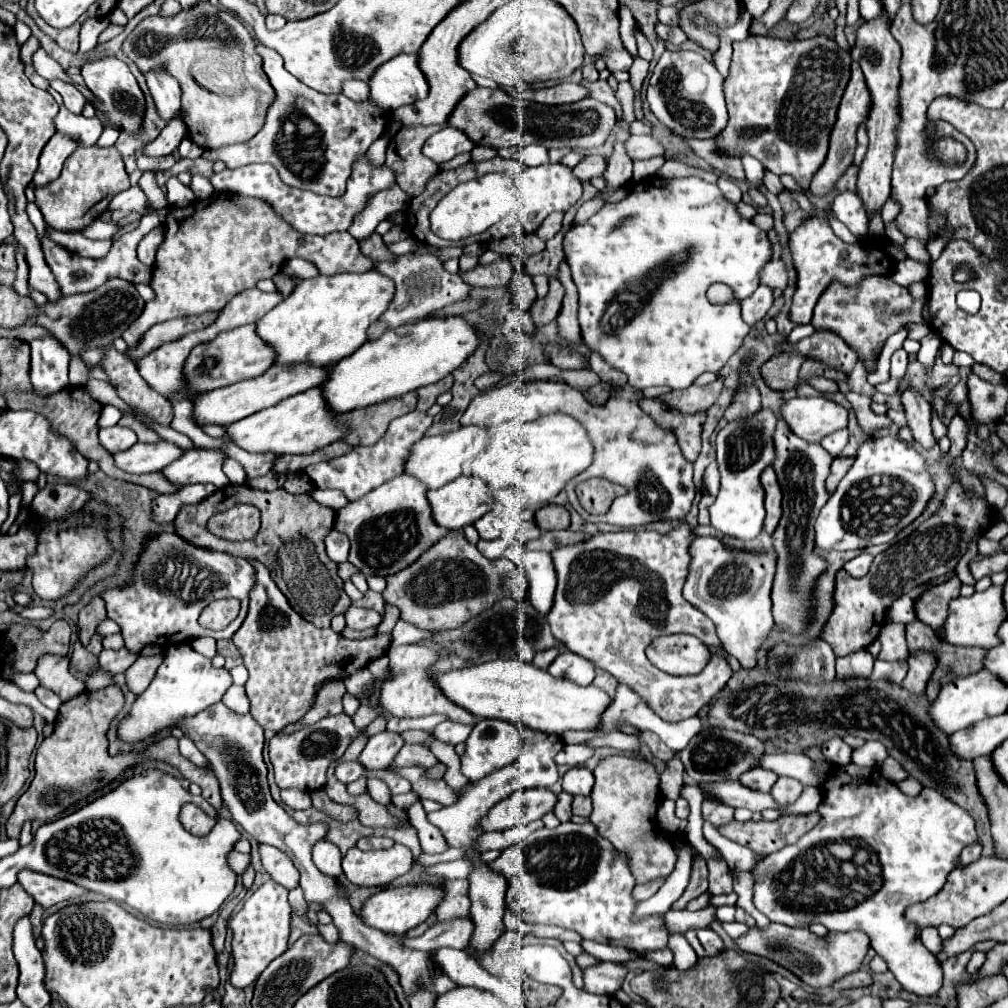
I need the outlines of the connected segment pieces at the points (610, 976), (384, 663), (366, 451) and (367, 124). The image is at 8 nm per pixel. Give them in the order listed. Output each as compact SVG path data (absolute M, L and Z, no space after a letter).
M599 963L583 971L583 987L589 993L615 993L621 989L625 975L627 969L619 963Z
M382 656L378 659L371 661L367 665L367 668L371 671L374 678L383 677L383 673L385 673L385 669L389 664L389 659L387 656Z
M411 411L411 413L401 415L395 421L391 421L387 433L373 447L353 447L349 453L345 453L341 457L321 461L317 465L309 465L305 469L305 473L309 473L309 477L317 489L341 489L349 501L355 501L355 499L363 497L365 493L381 487L383 483L387 483L393 477L403 473L403 461L409 455L409 447L427 433L431 423L433 423L433 417L429 417L427 413Z
M257 45L257 53L263 57L263 69L275 89L275 101L269 105L263 129L243 145L223 145L219 149L205 149L203 159L223 161L229 169L237 169L249 163L271 163L283 183L299 189L309 189L323 195L343 195L345 181L351 175L351 165L373 141L379 139L387 111L375 107L369 101L357 103L343 93L323 95L311 91L305 83L299 83L283 67L283 57L265 47Z

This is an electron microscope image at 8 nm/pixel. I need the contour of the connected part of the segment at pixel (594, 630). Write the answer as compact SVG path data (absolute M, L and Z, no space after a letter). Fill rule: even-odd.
M685 523L667 535L659 535L655 531L617 531L617 533L599 533L595 537L585 539L583 543L575 543L575 547L557 547L551 551L551 559L557 571L557 591L551 611L547 613L547 621L551 625L553 635L577 655L591 659L599 669L609 671L619 683L633 689L661 719L665 721L681 721L699 713L733 677L733 669L723 655L712 655L705 668L697 675L667 675L655 669L645 649L659 635L673 633L689 633L707 643L709 647L719 645L719 637L715 633L715 625L707 615L703 615L697 607L693 607L681 595L687 577L689 565L689 543L693 541L693 533Z

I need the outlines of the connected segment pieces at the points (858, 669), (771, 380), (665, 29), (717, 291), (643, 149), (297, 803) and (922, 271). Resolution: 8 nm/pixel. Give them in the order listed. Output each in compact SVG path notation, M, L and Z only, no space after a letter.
M857 651L847 657L837 659L837 679L849 681L849 679L867 679L873 671L875 657L869 651Z
M781 353L781 355L773 355L769 361L763 363L761 367L761 375L765 379L765 383L773 389L773 391L787 391L787 389L795 389L799 385L799 367L805 359L797 353Z
M657 23L657 35L663 39L663 41L669 41L669 43L675 43L675 45L681 45L683 41L687 41L687 35L683 33L681 27L671 27L671 25L665 25L665 23Z
M714 283L707 290L707 298L711 303L724 304L733 299L733 292L723 283Z
M633 137L627 139L627 155L631 159L649 159L655 155L663 155L663 147L653 137Z
M283 789L281 791L281 799L287 807L291 809L309 809L311 807L311 795L305 791L291 791L291 789Z
M907 259L907 261L901 261L901 263L897 263L897 265L893 267L891 279L893 279L895 283L903 285L903 287L909 287L909 285L913 285L913 283L917 283L917 281L923 281L923 279L927 277L927 273L929 273L929 269L927 269L925 265L917 263L917 261L913 261L913 259Z

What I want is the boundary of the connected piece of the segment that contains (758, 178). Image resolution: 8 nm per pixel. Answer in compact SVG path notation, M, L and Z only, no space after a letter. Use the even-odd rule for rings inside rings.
M745 155L741 161L743 161L743 167L745 167L747 181L749 181L753 187L763 189L763 187L765 187L763 177L765 177L765 171L767 171L767 169L763 167L763 163L761 163L761 161L757 161L755 157L749 157L749 155Z

